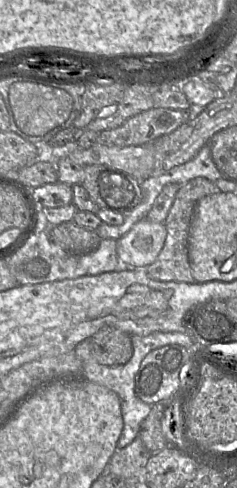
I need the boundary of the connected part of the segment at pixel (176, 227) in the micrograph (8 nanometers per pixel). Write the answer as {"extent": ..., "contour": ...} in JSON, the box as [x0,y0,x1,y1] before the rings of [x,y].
{"extent":[145,177,220,283],"contour":[[[196,177],[181,186],[164,221],[167,230],[164,246],[157,259],[145,268],[149,277],[162,282],[197,283],[192,275],[189,263],[188,245],[190,226],[198,201],[207,195],[218,192],[220,192],[220,189],[217,185],[205,177]]]}

